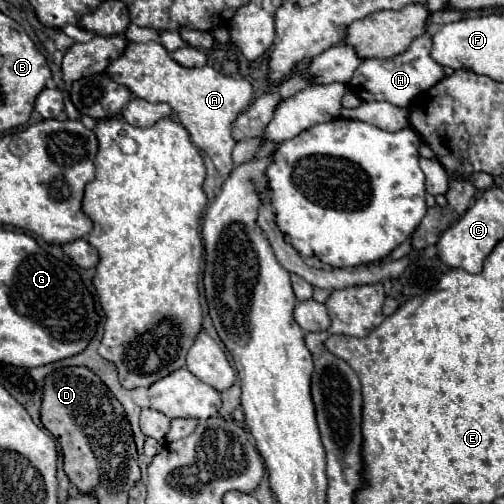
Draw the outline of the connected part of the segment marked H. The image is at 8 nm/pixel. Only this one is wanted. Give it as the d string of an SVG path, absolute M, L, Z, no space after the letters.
M423 34L399 56L385 58L385 60L365 60L349 80L351 90L361 100L377 100L377 102L391 102L397 106L409 106L411 100L429 90L443 78L443 66L431 58L431 36Z

